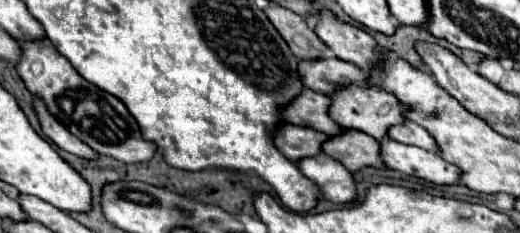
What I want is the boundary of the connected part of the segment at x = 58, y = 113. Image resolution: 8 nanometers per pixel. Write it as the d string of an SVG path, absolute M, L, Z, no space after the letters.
M42 38L38 42L26 42L22 44L22 62L16 66L20 78L24 80L26 88L32 94L38 94L50 112L72 132L76 138L80 138L84 144L88 144L94 152L112 156L120 162L134 164L134 162L148 162L158 146L150 140L144 140L138 122L128 112L122 100L116 96L110 96L108 92L100 90L98 86L84 80L74 66L64 58L58 50L54 50L52 42L48 38Z

